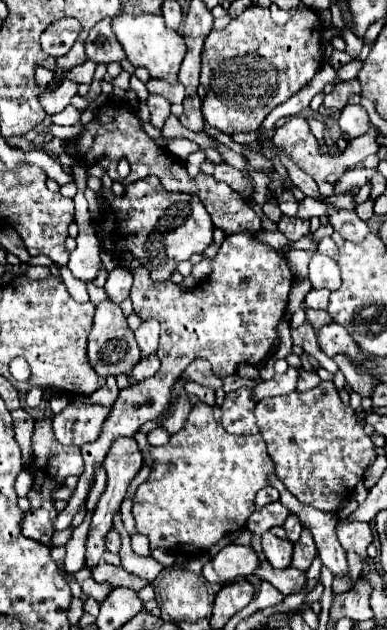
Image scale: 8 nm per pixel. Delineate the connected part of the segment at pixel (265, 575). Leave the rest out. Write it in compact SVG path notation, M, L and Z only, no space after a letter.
M267 561L261 563L255 571L257 577L269 581L273 587L277 587L283 595L293 595L293 593L301 593L307 587L307 575L297 571L295 567L287 567L287 569L273 569Z

